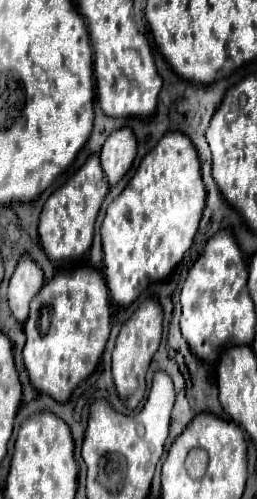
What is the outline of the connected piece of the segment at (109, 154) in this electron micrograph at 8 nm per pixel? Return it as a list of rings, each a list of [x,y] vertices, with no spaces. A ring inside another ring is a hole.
[[[130,127],[112,131],[100,151],[100,161],[104,175],[110,185],[116,185],[124,173],[132,167],[136,157],[136,137]]]

